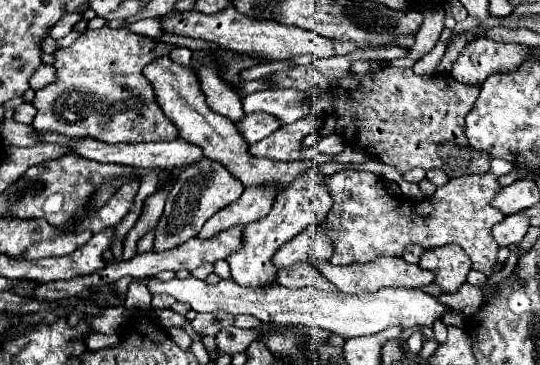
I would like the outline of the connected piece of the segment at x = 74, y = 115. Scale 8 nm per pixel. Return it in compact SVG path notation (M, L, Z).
M88 29L74 45L58 49L58 79L36 91L32 105L38 109L32 127L40 133L52 131L66 137L96 137L104 143L174 141L178 129L156 103L150 81L142 75L144 65L170 55L176 45L158 43L130 29Z

